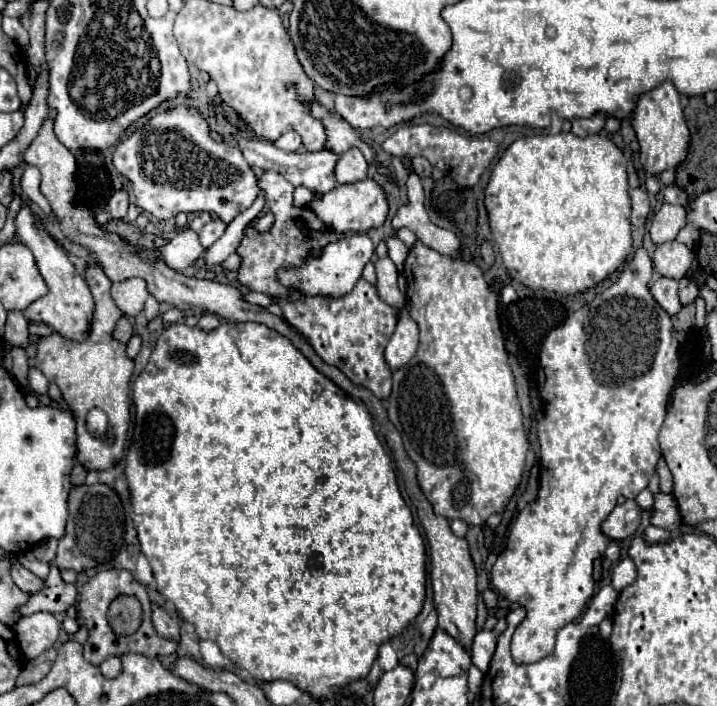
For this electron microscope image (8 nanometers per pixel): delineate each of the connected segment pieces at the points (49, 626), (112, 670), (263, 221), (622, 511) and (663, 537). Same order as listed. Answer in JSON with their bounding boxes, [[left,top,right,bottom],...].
[[16,612,60,658],[100,656,122,678],[250,212,274,234],[602,500,642,542],[642,526,670,542]]

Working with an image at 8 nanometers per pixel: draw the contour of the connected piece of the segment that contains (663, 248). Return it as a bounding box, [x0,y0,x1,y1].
[652,240,694,280]

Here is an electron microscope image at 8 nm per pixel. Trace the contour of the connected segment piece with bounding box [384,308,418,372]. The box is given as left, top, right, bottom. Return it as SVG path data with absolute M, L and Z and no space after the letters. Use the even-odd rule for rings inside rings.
M404 308L398 326L384 350L384 360L394 372L416 354L416 348L418 348L418 326L414 324L414 320L410 320L408 310Z

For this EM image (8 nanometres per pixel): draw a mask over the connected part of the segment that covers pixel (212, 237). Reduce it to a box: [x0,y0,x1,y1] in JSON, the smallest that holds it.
[198,220,226,248]

